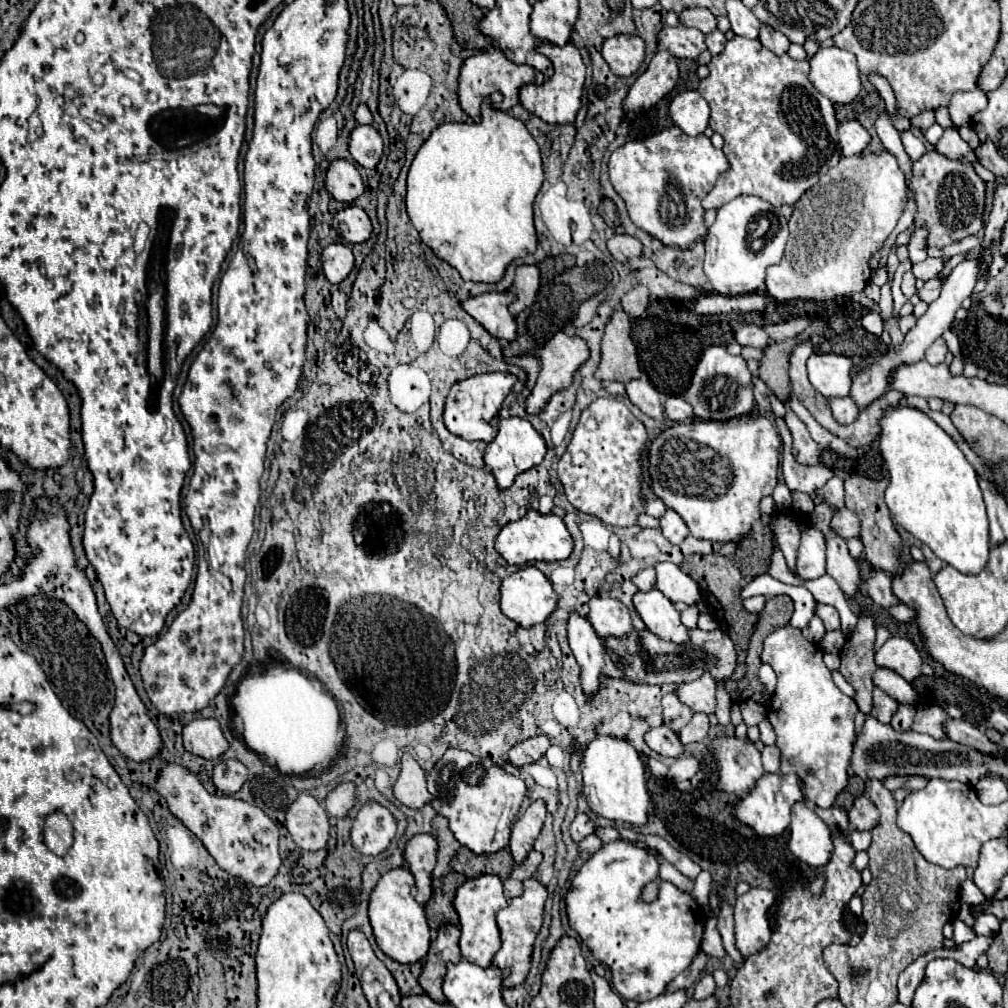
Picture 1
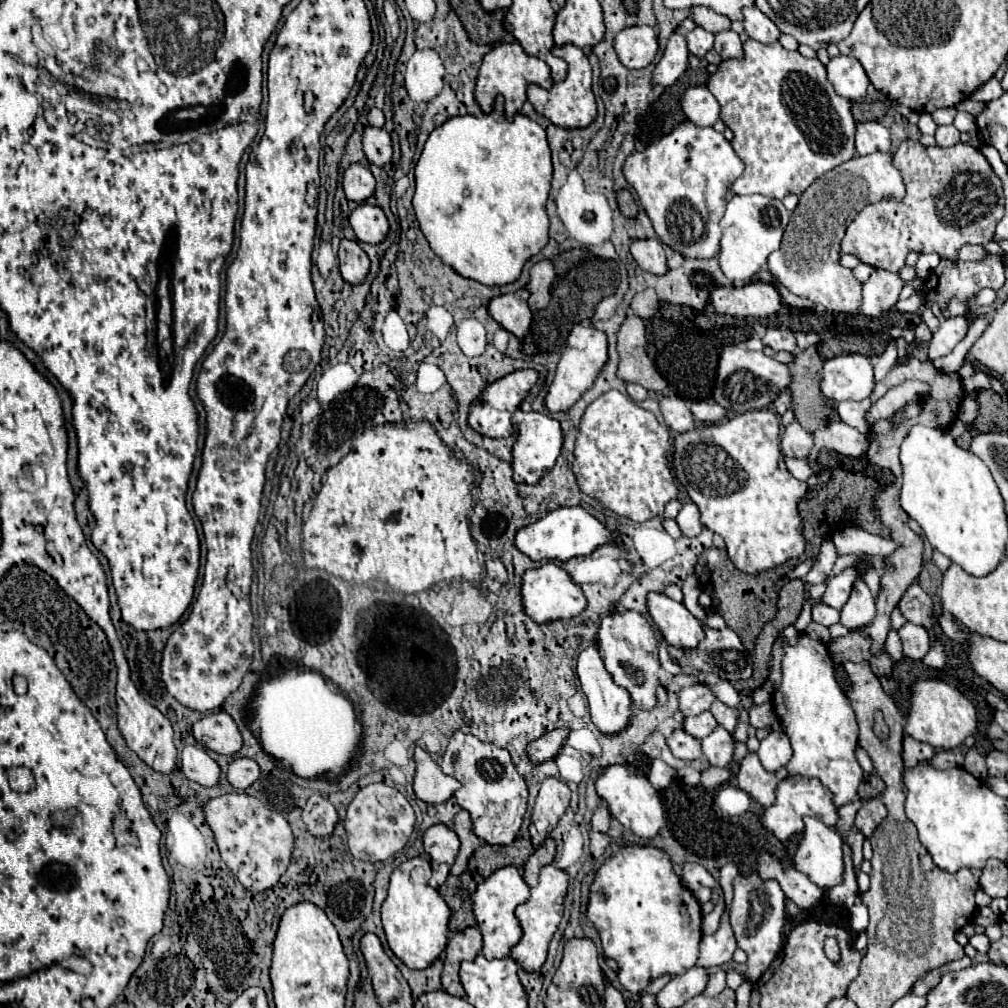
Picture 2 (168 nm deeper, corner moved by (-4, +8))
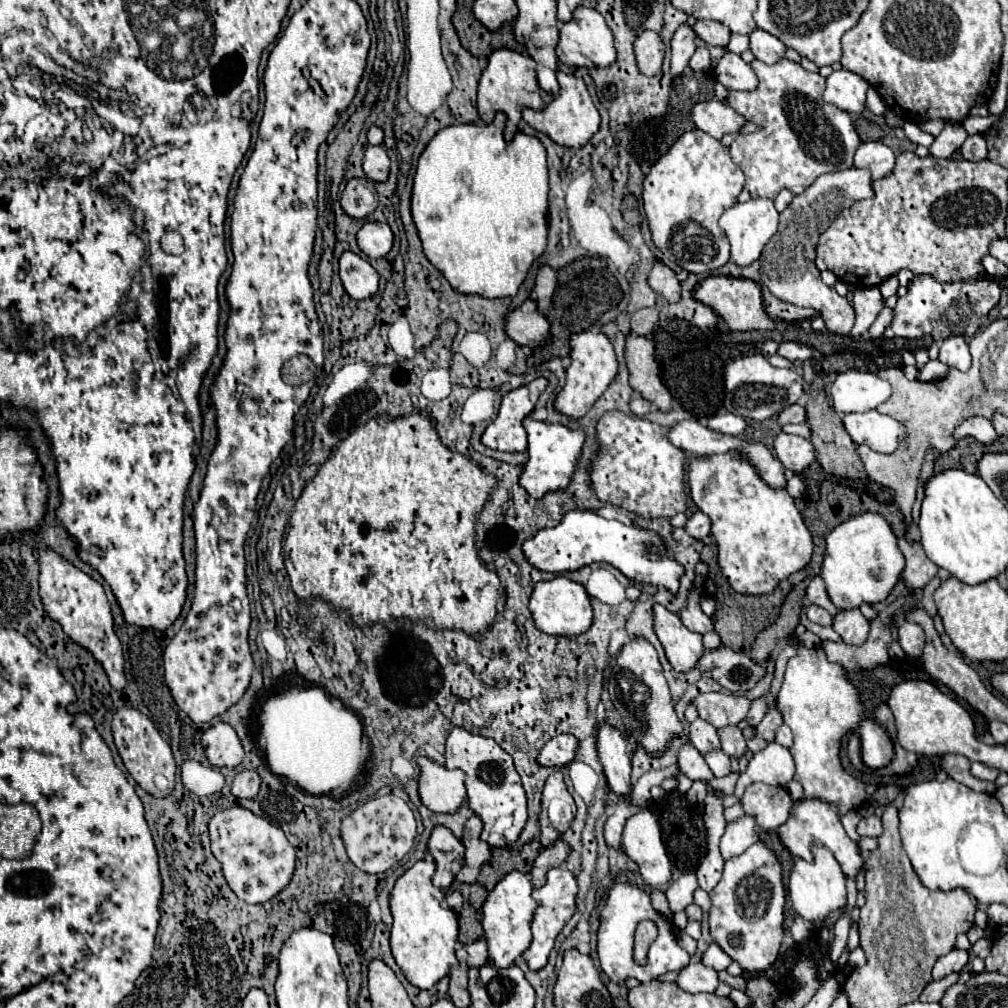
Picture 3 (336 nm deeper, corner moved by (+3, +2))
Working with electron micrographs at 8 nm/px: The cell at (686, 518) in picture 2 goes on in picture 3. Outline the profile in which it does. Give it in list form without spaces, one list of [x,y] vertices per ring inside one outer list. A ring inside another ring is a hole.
[[[696,511],[696,513],[688,519],[688,523],[686,523],[684,529],[686,529],[692,537],[696,537],[696,539],[706,539],[706,537],[710,535],[710,517],[704,515],[702,511]]]

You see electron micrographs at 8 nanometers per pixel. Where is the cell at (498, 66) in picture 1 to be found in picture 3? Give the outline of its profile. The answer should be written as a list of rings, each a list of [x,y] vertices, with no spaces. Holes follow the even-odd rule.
[[[496,49],[490,59],[488,67],[482,73],[478,85],[478,113],[486,123],[492,123],[498,111],[506,113],[506,141],[512,141],[514,133],[518,131],[518,123],[522,119],[522,109],[542,109],[544,101],[540,99],[540,87],[536,81],[536,63],[528,55],[520,55],[510,49]]]

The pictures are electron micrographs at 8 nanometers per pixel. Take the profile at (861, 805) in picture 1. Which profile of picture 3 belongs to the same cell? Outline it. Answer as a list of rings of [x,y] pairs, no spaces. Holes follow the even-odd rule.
[[[876,815],[864,817],[858,825],[858,833],[860,837],[880,837],[882,835],[882,821]]]

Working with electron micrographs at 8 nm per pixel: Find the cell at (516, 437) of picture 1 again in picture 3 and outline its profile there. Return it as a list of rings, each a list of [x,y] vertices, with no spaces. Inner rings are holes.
[[[526,419],[524,421],[526,433],[528,433],[528,463],[524,465],[524,473],[520,477],[520,485],[534,497],[542,499],[546,493],[552,491],[564,491],[578,467],[578,459],[582,455],[582,447],[586,441],[586,433],[582,429],[570,429],[564,425],[554,425],[554,423],[544,423],[544,421],[534,421]]]

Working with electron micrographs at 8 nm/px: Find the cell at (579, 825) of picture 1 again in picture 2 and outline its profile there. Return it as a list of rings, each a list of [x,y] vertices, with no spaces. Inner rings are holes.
[[[599,807],[593,817],[591,817],[591,827],[593,831],[599,831],[599,833],[607,833],[609,829],[609,809],[607,807]]]

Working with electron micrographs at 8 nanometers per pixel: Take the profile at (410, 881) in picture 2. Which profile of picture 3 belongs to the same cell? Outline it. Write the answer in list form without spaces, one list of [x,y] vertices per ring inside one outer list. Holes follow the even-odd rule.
[[[432,857],[414,863],[394,885],[390,893],[390,909],[394,917],[392,925],[392,955],[406,979],[418,989],[430,989],[442,977],[450,975],[450,969],[458,965],[454,955],[458,943],[458,917],[456,911],[446,907],[444,891],[432,885],[436,863]]]

